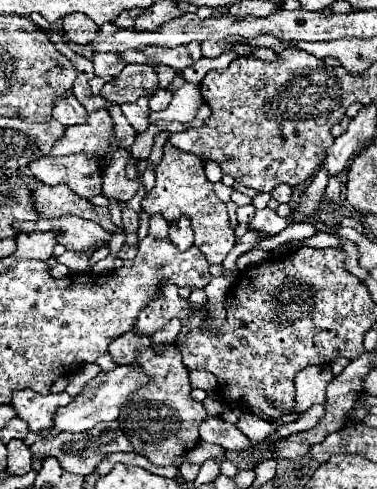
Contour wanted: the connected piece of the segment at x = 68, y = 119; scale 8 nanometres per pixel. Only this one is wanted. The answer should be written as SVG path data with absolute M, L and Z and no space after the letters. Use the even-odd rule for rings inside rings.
M74 95L58 101L58 105L54 107L54 119L60 121L64 127L72 127L72 125L82 125L88 119L88 111L78 103L78 99Z

